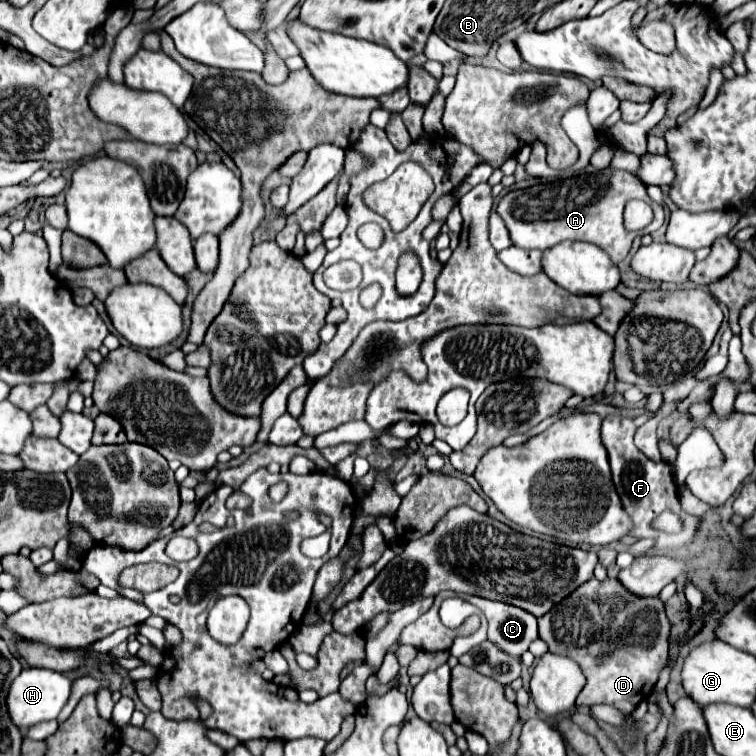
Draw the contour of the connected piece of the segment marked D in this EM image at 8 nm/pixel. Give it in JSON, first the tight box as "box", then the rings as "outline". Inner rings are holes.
{"box":[538,579,670,715],"outline":[[[590,579],[582,587],[578,587],[572,595],[568,595],[562,603],[552,607],[544,617],[538,619],[540,627],[540,639],[548,643],[550,653],[564,655],[576,661],[586,677],[586,685],[582,693],[576,699],[578,707],[588,707],[594,703],[606,703],[622,711],[624,715],[630,715],[636,705],[654,691],[654,685],[658,683],[660,671],[668,663],[668,633],[670,623],[664,613],[664,603],[658,597],[640,599],[628,593],[618,579]]]}

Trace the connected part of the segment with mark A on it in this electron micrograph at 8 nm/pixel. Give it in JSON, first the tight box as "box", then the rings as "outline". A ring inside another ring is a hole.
{"box":[496,167,664,263],"outline":[[[606,167],[602,171],[588,169],[572,177],[508,191],[496,211],[504,219],[512,243],[522,249],[546,251],[562,241],[588,241],[602,247],[614,263],[620,263],[628,255],[636,237],[654,233],[664,223],[664,209],[650,201],[646,185],[640,183],[636,175],[614,167]],[[630,199],[646,201],[654,209],[652,223],[640,231],[628,231],[624,227],[624,207]]]}

